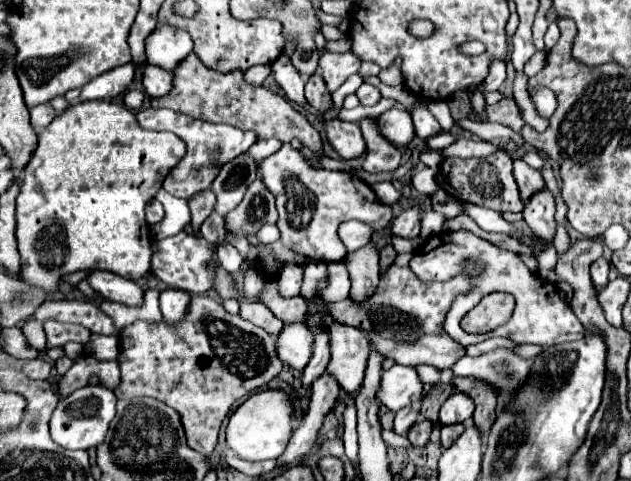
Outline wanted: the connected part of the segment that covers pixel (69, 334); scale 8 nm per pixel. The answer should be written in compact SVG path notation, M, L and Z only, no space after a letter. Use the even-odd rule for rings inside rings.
M45 321L45 335L47 335L47 349L63 347L67 341L77 341L85 345L91 337L89 329L81 325L65 325L57 321Z

